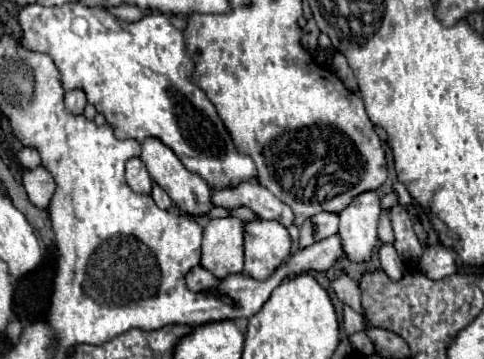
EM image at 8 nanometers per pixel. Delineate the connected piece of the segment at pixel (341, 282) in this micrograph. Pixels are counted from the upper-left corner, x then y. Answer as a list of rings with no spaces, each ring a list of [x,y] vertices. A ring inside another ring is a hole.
[[[346,273],[338,277],[338,281],[332,283],[332,289],[336,291],[338,299],[342,299],[346,305],[350,305],[356,313],[364,315],[364,309],[360,305],[360,291],[358,291],[358,285],[356,281],[352,281]]]

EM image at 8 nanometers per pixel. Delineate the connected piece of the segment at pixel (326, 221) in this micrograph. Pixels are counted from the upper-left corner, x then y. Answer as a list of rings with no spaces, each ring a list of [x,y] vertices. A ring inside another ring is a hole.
[[[322,211],[318,215],[312,217],[314,221],[314,227],[316,227],[316,233],[314,233],[314,239],[326,239],[330,235],[334,235],[338,231],[338,215],[336,213],[330,213],[330,211]]]

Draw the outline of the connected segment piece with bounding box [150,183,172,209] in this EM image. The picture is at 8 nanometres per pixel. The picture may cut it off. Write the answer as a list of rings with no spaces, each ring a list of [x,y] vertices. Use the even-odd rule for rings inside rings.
[[[156,183],[152,185],[152,199],[154,199],[154,203],[158,205],[158,207],[162,207],[162,209],[170,209],[172,207],[172,199],[166,195],[166,191],[164,189],[160,189]]]

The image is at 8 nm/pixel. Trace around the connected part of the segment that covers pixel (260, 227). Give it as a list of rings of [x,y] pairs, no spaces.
[[[254,221],[246,225],[244,273],[264,281],[290,255],[292,239],[288,229],[278,221]]]

